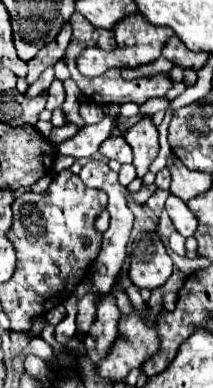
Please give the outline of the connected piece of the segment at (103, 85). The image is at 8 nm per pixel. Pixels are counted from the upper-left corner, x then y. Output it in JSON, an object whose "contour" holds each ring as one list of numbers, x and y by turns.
{"contour":[[70,42,70,46,68,46,64,58,66,58,68,68,70,68,70,78,78,84,78,88,82,90,82,94,84,94,88,100,92,100,94,104,98,104,98,106,129,102,140,106,140,104,144,104,144,102,150,100,150,98,162,98,162,96,172,88,172,82,170,82,168,74,156,74,156,76,150,76,150,78,136,78,136,80,126,82,126,80,122,80,118,68,108,70,108,72,106,72,104,76,100,76,100,78,86,78,86,76,82,76,82,74,78,72,78,68,76,68,76,56,78,56,78,52,84,50,84,48,86,48,86,44,82,44,82,42]]}

